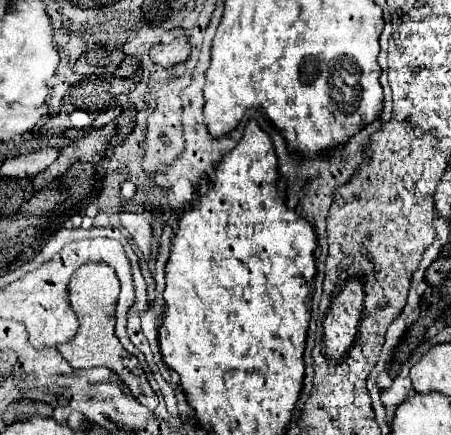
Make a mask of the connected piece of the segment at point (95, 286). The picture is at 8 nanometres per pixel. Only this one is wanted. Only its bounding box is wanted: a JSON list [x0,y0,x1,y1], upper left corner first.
[59,263,157,411]

